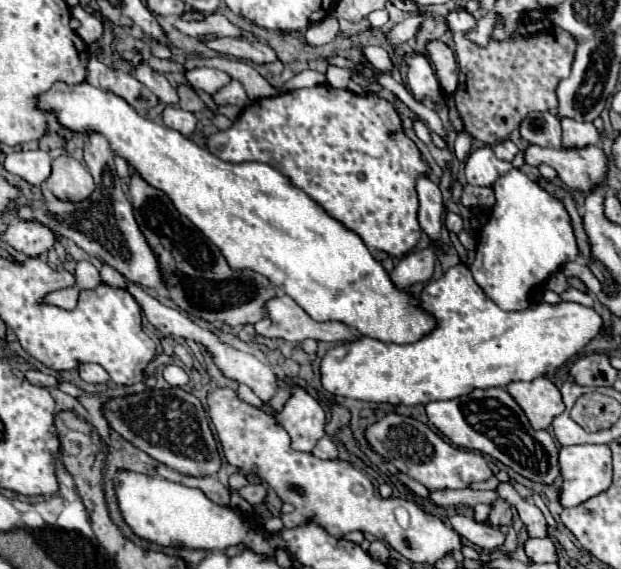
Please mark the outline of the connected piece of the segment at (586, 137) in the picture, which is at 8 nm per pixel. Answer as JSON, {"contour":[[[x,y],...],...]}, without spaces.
{"contour":[[[561,118],[561,126],[563,126],[563,148],[581,148],[589,144],[599,144],[601,134],[593,122]]]}

